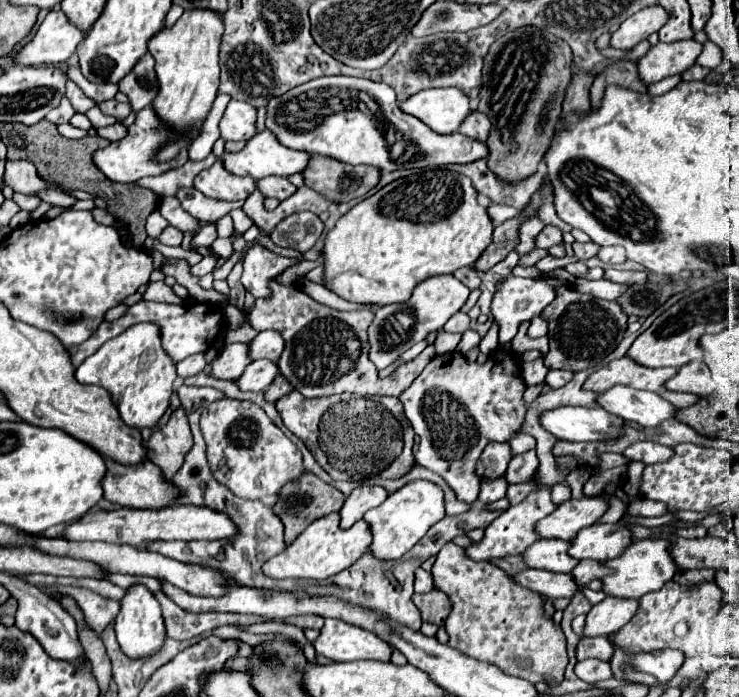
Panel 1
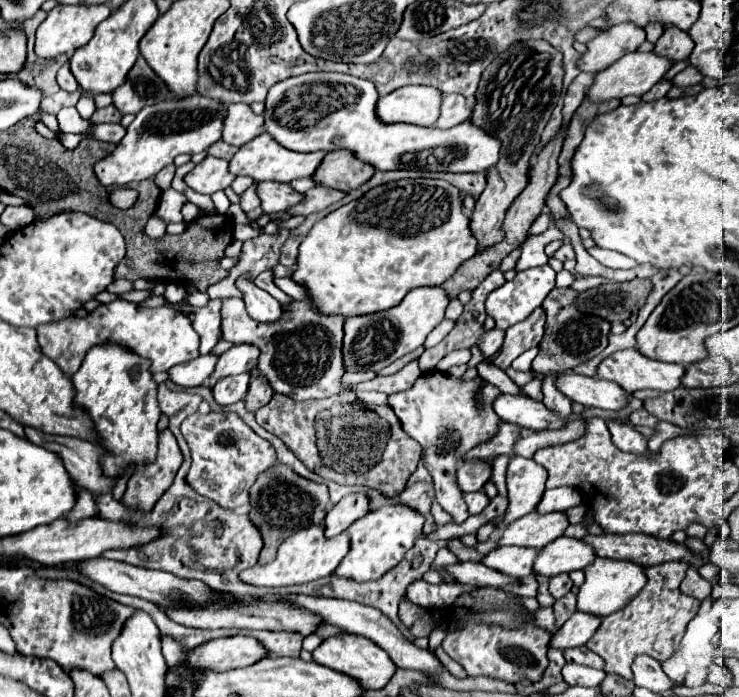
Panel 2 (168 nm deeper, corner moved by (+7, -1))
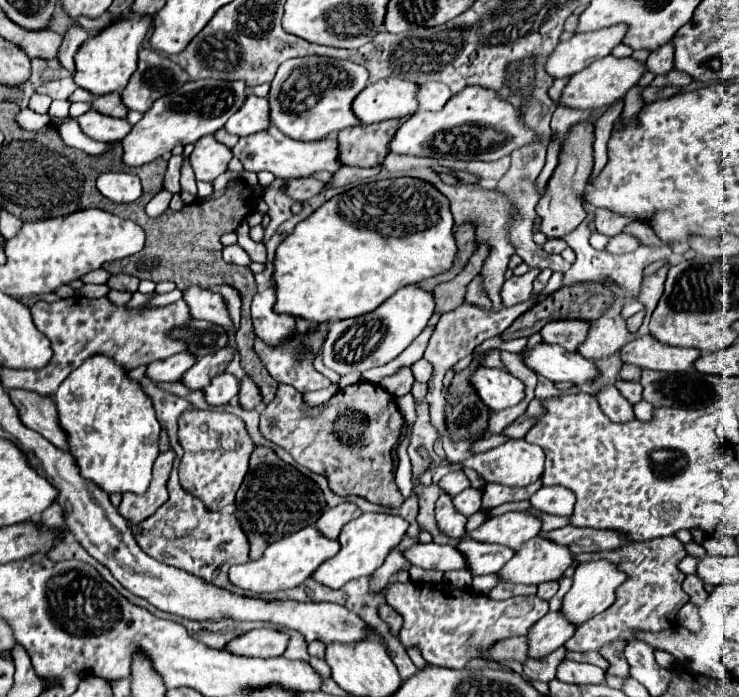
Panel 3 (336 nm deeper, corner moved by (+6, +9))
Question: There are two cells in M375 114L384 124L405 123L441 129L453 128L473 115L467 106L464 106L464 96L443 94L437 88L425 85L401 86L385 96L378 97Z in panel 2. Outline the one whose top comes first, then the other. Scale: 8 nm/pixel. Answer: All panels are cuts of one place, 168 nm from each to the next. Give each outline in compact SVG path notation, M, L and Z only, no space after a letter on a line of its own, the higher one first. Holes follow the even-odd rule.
M425 85L401 86L377 98L375 114L384 124L415 124L435 127L443 93Z
M443 94L440 103L440 115L435 122L435 127L441 129L453 128L473 115L464 106L464 96L460 94Z

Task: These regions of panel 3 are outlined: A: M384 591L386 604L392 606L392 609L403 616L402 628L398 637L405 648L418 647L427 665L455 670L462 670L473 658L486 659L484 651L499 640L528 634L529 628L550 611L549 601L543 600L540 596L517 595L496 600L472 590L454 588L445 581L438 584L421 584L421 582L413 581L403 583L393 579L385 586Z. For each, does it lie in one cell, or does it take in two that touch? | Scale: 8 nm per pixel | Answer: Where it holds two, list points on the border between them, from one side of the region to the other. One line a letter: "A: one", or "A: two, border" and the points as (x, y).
A: one

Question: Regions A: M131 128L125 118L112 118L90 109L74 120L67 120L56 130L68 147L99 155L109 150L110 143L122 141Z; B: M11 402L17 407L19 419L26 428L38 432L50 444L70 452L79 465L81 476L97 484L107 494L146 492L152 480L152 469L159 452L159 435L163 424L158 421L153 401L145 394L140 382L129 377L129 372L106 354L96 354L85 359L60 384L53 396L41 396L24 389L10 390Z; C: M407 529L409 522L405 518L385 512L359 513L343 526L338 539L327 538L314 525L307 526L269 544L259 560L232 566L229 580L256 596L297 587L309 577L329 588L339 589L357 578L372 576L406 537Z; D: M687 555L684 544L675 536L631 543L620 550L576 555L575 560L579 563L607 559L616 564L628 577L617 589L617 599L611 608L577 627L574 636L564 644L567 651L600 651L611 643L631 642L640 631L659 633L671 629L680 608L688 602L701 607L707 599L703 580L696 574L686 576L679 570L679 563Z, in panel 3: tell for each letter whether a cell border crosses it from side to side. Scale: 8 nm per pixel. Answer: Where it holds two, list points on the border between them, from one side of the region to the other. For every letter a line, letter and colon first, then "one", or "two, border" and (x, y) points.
A: two, border (74, 120), (85, 134), (98, 141), (105, 141), (108, 144)
B: two, border (53, 396), (58, 424), (66, 434), (70, 451)
C: two, border (338, 539), (340, 548), (336, 554), (327, 559), (312, 576)
D: two, border (685, 574), (681, 587), (690, 600)

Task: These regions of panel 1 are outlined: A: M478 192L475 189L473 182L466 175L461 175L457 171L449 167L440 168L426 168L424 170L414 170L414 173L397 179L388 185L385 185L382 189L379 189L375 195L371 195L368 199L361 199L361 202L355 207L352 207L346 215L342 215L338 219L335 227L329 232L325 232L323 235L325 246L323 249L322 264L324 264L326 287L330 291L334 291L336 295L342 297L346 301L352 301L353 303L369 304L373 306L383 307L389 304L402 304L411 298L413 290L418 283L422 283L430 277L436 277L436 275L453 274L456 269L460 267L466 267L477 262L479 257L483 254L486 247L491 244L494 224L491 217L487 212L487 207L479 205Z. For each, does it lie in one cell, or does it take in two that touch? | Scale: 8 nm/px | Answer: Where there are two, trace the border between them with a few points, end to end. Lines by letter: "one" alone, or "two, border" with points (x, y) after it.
A: one

